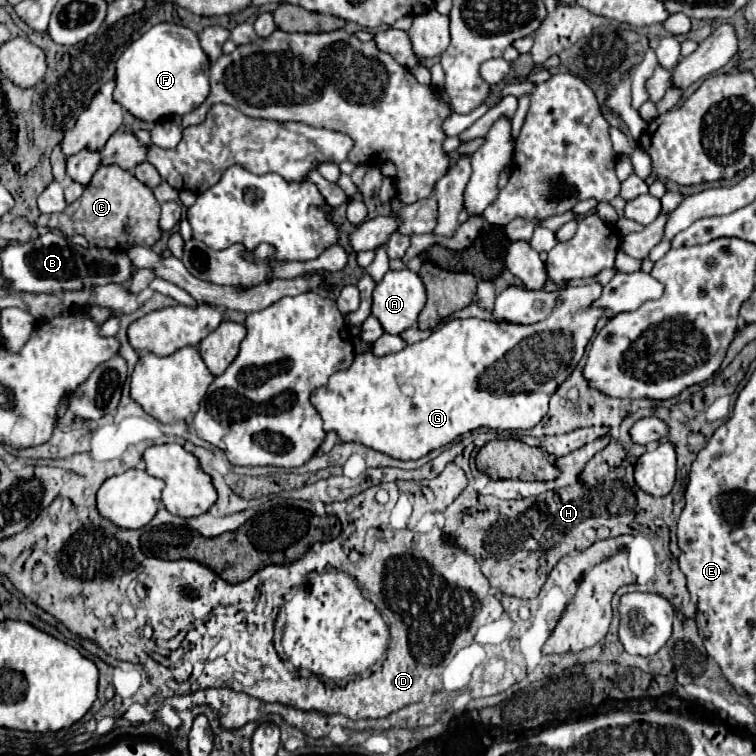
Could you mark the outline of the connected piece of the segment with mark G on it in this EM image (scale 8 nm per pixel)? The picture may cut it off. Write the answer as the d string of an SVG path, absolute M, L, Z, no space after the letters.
M592 283L592 285L584 285L584 287L568 287L562 295L560 295L560 307L556 307L552 311L552 315L544 321L538 321L534 325L512 325L512 323L502 323L502 321L480 321L480 319L450 319L444 321L442 325L438 325L432 335L424 341L418 341L414 345L406 345L402 351L392 353L392 355L384 355L384 357L376 357L372 353L360 353L356 355L354 363L350 369L346 371L338 371L336 375L330 377L328 385L314 389L310 403L314 405L314 409L320 413L320 417L324 419L324 431L334 431L338 435L340 443L362 443L374 451L380 451L384 455L390 455L394 459L402 459L402 461L410 461L410 459L420 459L424 455L428 455L434 449L442 449L444 445L452 443L456 437L474 431L478 427L486 427L486 429L532 429L548 411L548 399L550 395L556 391L556 387L560 383L564 383L564 379L574 371L576 363L582 359L584 349L590 341L590 337L594 335L594 327L598 323L598 319L602 317L604 311L590 307L594 299L600 297L602 285Z

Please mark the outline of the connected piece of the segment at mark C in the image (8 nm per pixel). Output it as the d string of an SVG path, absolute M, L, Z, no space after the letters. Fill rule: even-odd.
M102 165L92 181L88 183L88 187L84 189L82 197L76 199L72 205L68 205L62 213L58 215L40 215L36 225L46 225L46 227L58 227L58 231L62 231L64 235L72 237L76 235L84 235L86 241L92 247L108 247L108 249L124 249L128 243L140 243L142 247L152 247L158 239L160 239L160 227L158 227L158 219L160 219L160 205L154 197L154 193L140 183L130 171L120 169L118 165Z

